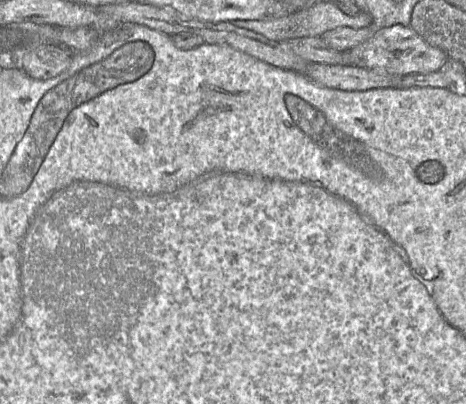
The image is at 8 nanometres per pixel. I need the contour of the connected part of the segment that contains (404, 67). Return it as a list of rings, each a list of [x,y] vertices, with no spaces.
[[[401,24],[381,28],[371,38],[347,51],[350,52],[352,66],[382,69],[397,75],[436,72],[448,58],[444,51],[429,45],[410,26]]]

